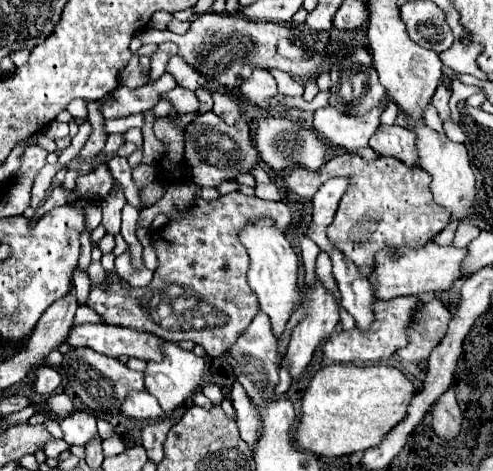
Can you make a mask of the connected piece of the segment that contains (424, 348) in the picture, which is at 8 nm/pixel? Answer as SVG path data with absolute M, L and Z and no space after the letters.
M438 299L424 301L416 315L414 325L408 329L410 343L396 351L400 359L410 363L428 363L432 349L446 337L446 325L450 325L452 313Z

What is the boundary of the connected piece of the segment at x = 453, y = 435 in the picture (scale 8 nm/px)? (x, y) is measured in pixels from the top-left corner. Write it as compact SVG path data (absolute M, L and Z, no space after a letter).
M448 389L430 409L432 427L442 441L456 441L462 431L464 415L456 403L454 389Z

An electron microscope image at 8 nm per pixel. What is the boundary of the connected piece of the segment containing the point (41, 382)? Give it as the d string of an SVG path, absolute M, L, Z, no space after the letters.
M40 365L34 369L34 387L38 393L54 393L60 385L60 375L50 365Z

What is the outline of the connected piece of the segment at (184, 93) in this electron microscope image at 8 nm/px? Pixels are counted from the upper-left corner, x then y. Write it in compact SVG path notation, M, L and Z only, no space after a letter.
M174 87L170 93L166 93L162 97L170 99L172 105L176 107L176 111L182 111L182 113L196 113L200 109L196 93L190 89L184 89L184 87Z

